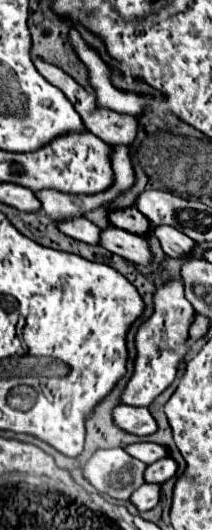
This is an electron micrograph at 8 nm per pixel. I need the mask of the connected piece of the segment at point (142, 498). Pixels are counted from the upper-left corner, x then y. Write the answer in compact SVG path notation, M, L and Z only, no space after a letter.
M140 485L132 495L130 495L130 503L136 505L138 511L150 511L158 505L160 501L160 485Z

